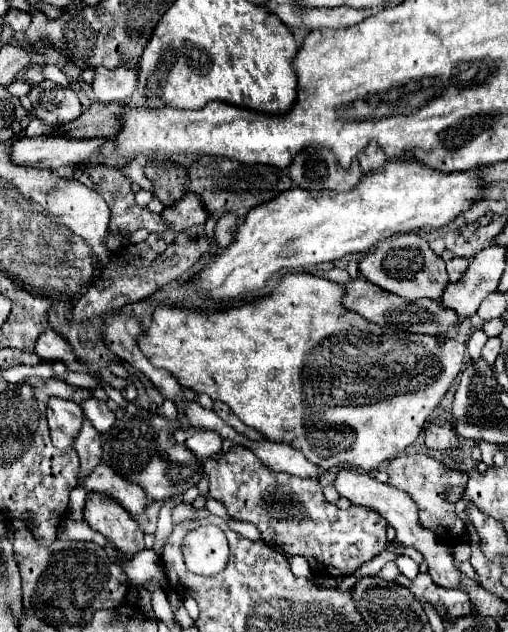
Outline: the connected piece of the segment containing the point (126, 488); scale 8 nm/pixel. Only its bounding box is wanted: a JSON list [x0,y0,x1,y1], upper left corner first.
[82,465,150,517]

